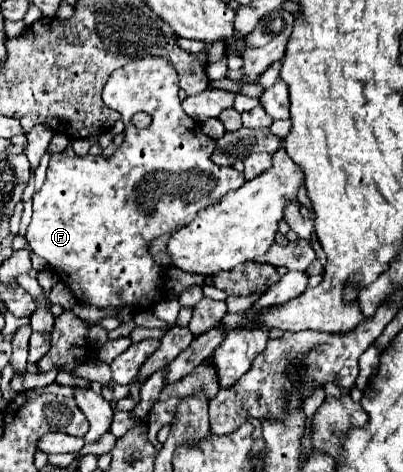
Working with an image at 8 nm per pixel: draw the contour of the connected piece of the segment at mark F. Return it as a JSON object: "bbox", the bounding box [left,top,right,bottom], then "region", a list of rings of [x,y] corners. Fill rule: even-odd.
{"bbox":[25,57,245,309],"region":[[[161,57],[133,59],[125,67],[115,69],[103,89],[105,105],[119,111],[125,123],[127,137],[121,147],[117,147],[111,157],[51,155],[47,179],[41,191],[33,195],[33,219],[25,237],[31,251],[51,265],[51,269],[67,283],[81,303],[95,305],[99,309],[155,307],[161,299],[165,299],[165,275],[163,267],[149,251],[151,241],[165,233],[175,233],[193,221],[201,209],[215,205],[227,191],[245,183],[245,175],[237,169],[219,167],[211,161],[213,147],[217,143],[213,137],[201,133],[196,122],[184,112],[178,97],[179,89],[178,75],[169,61]],[[151,106],[153,123],[147,129],[137,129],[131,123],[131,117],[139,111],[151,113]]]}

